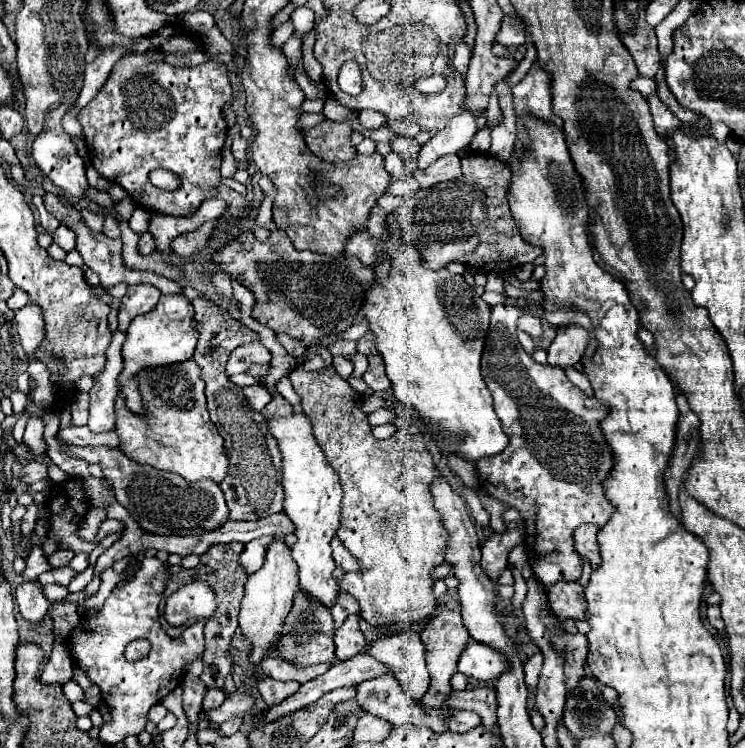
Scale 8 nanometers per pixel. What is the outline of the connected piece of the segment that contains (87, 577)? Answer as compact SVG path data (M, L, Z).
M93 564L93 566L89 566L83 574L75 576L75 580L71 582L71 586L68 586L69 593L75 593L79 592L79 590L83 590L83 588L91 582L91 578L93 578L93 570L95 570L95 564Z

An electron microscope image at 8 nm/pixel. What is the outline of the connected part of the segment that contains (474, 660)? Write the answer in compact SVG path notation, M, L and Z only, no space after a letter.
M471 642L465 652L459 658L459 672L463 672L469 678L491 682L497 680L507 670L505 656L489 646L481 646L477 642Z

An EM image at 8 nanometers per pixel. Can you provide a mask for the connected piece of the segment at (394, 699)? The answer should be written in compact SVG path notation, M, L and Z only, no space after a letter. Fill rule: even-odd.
M383 674L377 678L357 684L357 702L367 712L389 720L393 726L399 724L417 724L427 726L435 732L447 730L447 720L437 714L437 710L429 710L423 714L421 706L401 704L401 686L397 686L397 678L391 674Z

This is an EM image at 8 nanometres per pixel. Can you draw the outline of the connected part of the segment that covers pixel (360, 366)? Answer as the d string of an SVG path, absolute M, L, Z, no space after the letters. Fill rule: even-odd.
M355 353L347 357L351 359L352 363L354 364L353 373L352 373L353 376L361 378L368 367L367 357L359 353Z

